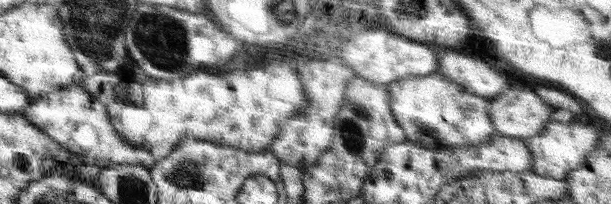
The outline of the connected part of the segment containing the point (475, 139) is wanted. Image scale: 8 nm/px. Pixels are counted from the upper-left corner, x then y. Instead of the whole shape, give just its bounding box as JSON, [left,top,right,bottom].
[387,73,495,149]

